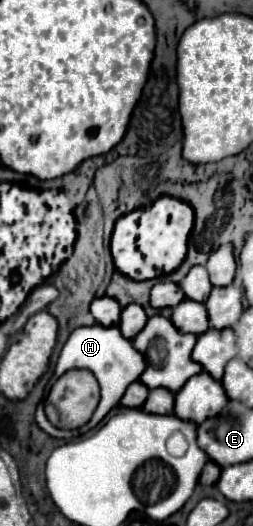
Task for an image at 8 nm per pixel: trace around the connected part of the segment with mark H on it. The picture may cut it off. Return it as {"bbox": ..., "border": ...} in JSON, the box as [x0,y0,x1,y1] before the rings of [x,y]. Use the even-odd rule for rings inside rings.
{"bbox":[36,323,146,439],"border":[[[96,323],[92,327],[78,327],[78,329],[72,331],[72,335],[68,337],[68,341],[64,343],[64,347],[60,351],[52,380],[57,381],[62,373],[66,373],[66,369],[90,369],[94,373],[94,377],[98,377],[98,383],[102,385],[102,401],[98,403],[98,409],[94,413],[92,421],[86,423],[82,429],[64,431],[64,429],[58,429],[54,425],[50,425],[50,421],[46,421],[46,415],[42,413],[42,407],[38,407],[36,409],[36,423],[40,425],[40,429],[44,429],[48,435],[52,435],[56,439],[78,439],[86,431],[94,429],[106,417],[106,413],[114,405],[118,405],[126,387],[130,383],[134,383],[144,373],[146,359],[142,357],[142,353],[138,353],[138,349],[134,349],[130,339],[122,337],[122,333],[116,325],[104,327],[104,325]]]}

